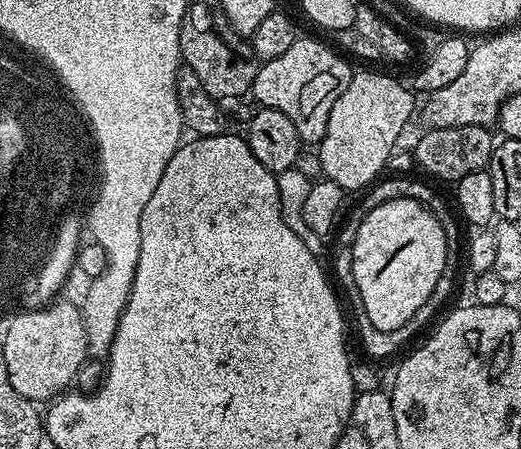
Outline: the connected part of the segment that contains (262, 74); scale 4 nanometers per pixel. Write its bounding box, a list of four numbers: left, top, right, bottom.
[249,36,353,144]

